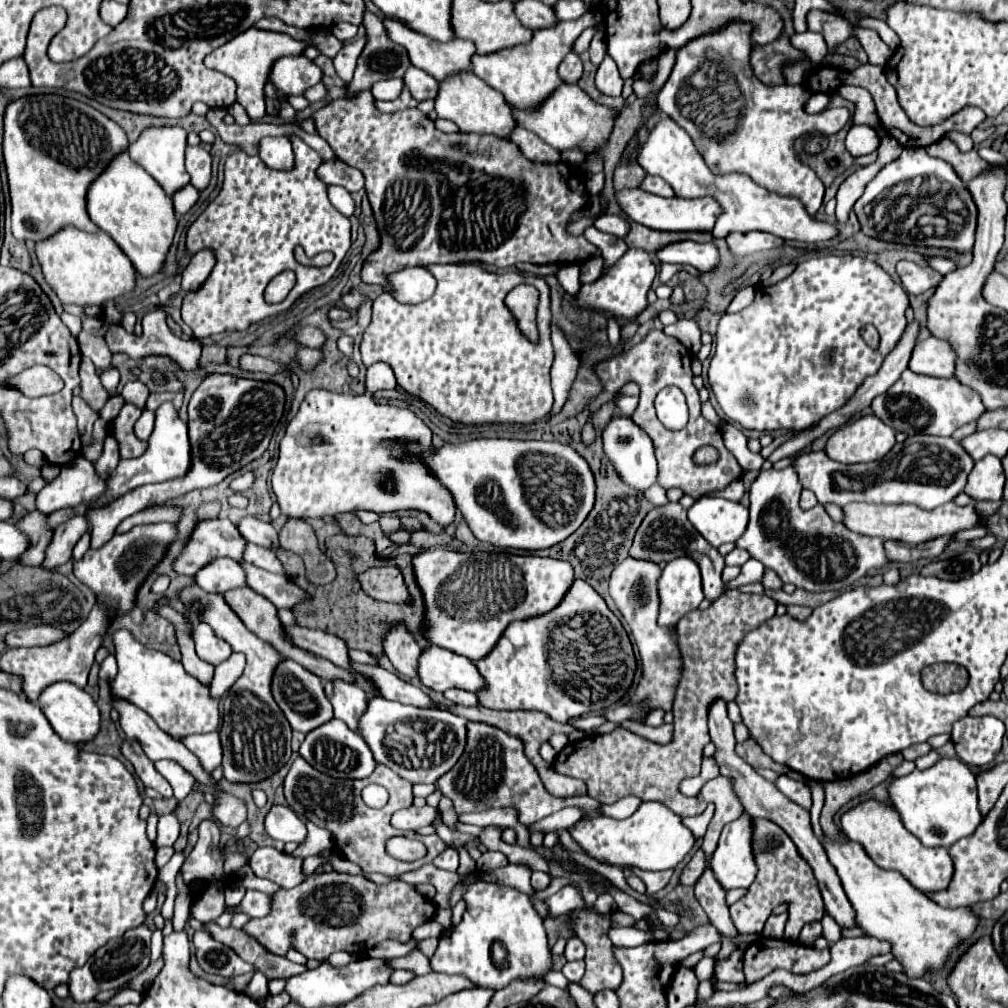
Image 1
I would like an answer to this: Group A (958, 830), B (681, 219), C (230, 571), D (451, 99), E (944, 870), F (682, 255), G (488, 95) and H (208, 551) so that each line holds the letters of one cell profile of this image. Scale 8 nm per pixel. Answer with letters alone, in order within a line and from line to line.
A
B
C
D G
E
F
H

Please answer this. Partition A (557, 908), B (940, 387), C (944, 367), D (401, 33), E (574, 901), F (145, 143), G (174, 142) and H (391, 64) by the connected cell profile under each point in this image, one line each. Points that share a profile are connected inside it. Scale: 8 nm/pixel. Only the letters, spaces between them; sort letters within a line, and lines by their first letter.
A E
B
C
D
F G
H

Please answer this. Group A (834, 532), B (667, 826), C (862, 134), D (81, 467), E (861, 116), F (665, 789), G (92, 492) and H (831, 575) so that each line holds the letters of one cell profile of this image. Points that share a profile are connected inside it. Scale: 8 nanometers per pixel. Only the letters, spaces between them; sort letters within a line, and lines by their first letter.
A H
B
C
D G
E
F

